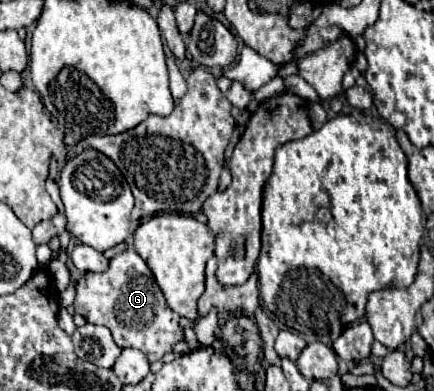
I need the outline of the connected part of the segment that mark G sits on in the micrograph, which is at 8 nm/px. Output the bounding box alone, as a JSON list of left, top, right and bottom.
[75,247,183,361]

